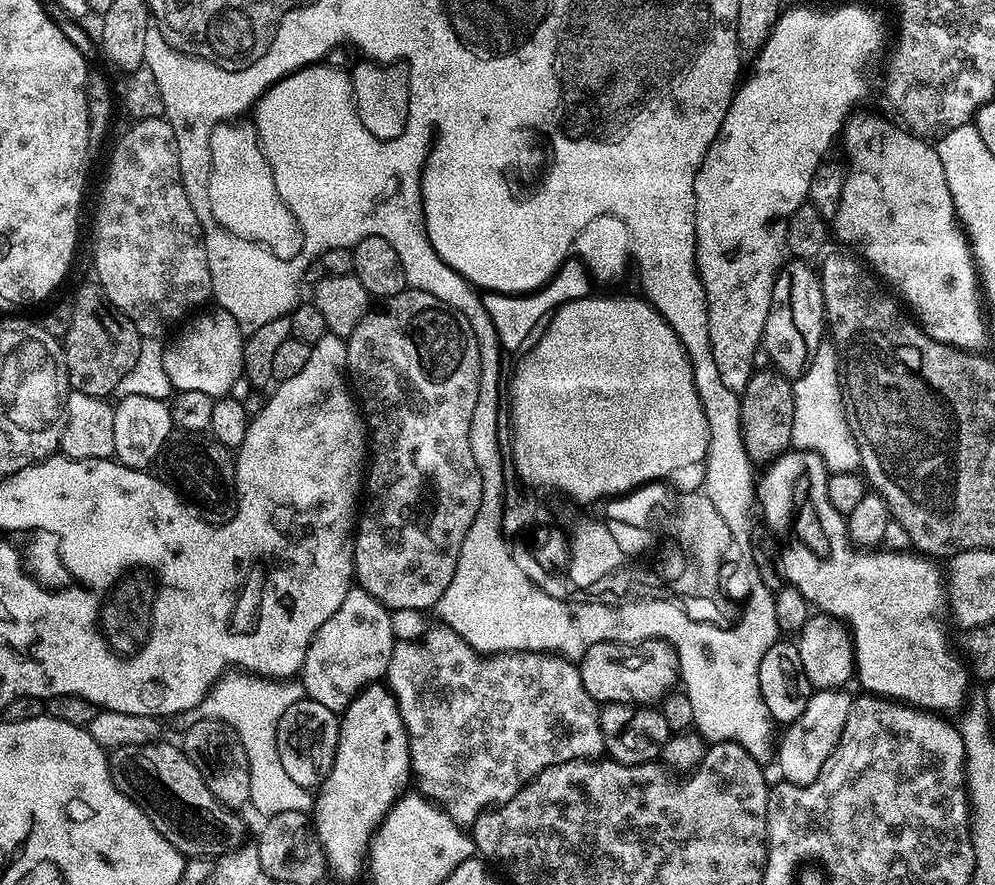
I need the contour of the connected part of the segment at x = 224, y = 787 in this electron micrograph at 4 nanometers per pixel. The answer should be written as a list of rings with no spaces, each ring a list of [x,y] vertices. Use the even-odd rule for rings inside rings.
[[[199,718],[183,730],[185,732],[182,751],[188,755],[190,762],[194,762],[194,766],[202,774],[210,794],[214,794],[216,801],[225,806],[247,805],[250,801],[250,770],[246,750],[240,745],[236,731],[228,724],[217,720]]]

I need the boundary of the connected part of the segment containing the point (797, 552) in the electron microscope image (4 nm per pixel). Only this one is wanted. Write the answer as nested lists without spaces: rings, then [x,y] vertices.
[[[806,452],[802,454],[802,462],[804,470],[796,480],[790,480],[792,508],[788,526],[775,532],[782,545],[778,559],[783,579],[799,590],[809,605],[816,607],[817,604],[821,613],[835,616],[848,625],[856,649],[854,672],[858,680],[860,676],[860,684],[864,687],[861,689],[865,693],[893,698],[921,710],[959,709],[965,703],[964,691],[968,688],[970,672],[959,655],[956,657],[954,653],[948,652],[944,628],[936,617],[940,612],[940,604],[942,608],[946,600],[946,584],[941,569],[939,572],[932,565],[935,563],[931,559],[911,551],[854,550],[848,538],[845,513],[830,506],[830,473],[824,459],[816,452]]]

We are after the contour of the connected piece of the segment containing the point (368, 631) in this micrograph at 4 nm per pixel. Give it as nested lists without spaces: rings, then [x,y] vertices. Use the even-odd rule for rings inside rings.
[[[353,586],[348,596],[318,626],[310,646],[306,650],[304,666],[298,676],[304,686],[305,697],[314,702],[322,702],[330,711],[343,713],[356,695],[369,684],[385,679],[392,648],[398,643],[392,629],[392,612],[376,601],[366,590]]]

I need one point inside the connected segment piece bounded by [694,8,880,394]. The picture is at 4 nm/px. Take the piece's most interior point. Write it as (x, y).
(807, 79)

